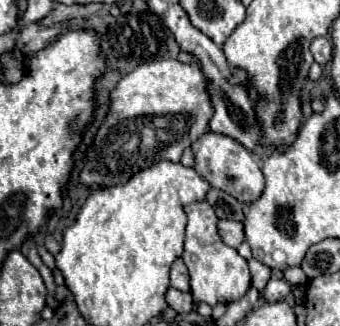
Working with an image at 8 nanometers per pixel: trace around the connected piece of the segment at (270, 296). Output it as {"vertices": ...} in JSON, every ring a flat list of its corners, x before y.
{"vertices":[[271,277,269,283,267,283,267,287,263,289,261,297,263,297,265,301,281,301,281,299,285,299,289,293,291,293,291,285,289,285,283,277]]}

